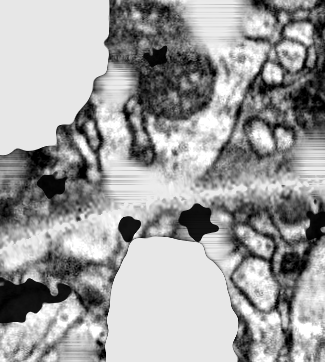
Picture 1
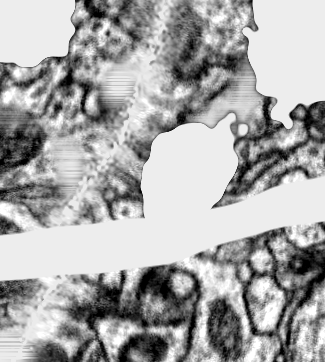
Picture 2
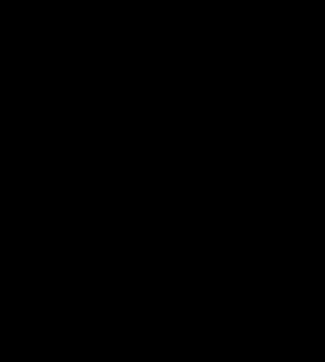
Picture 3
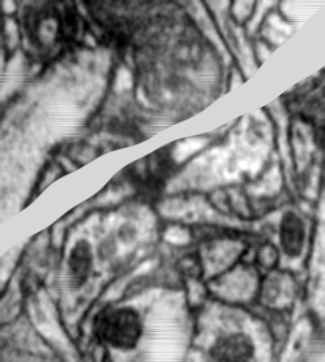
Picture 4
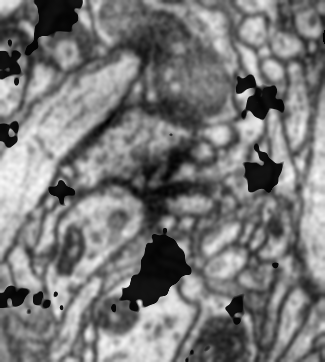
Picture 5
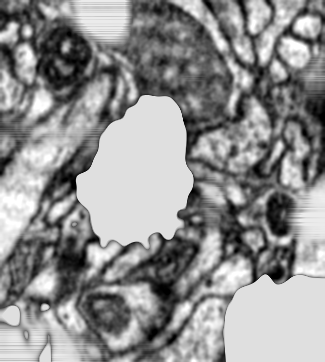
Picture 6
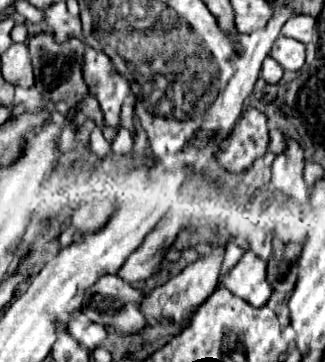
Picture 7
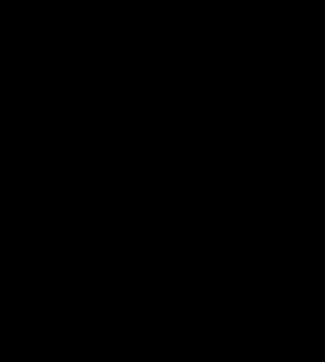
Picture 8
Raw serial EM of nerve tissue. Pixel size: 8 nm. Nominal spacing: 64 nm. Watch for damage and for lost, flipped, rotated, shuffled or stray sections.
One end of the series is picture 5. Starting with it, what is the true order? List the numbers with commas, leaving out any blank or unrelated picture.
5, 4, 6, 7, 1, 2

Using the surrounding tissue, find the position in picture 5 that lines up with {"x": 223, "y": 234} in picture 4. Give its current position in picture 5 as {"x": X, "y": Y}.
{"x": 215, "y": 223}

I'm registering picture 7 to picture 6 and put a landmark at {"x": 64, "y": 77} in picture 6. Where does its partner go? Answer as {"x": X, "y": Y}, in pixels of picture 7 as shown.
{"x": 57, "y": 77}

